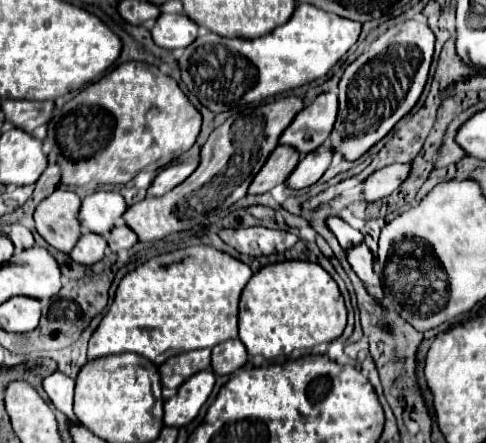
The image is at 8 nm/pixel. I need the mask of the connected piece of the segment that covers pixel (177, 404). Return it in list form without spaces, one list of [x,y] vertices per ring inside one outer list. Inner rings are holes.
[[[211,369],[195,373],[187,383],[183,383],[175,397],[165,401],[165,417],[163,423],[169,427],[183,427],[191,423],[197,415],[207,397],[211,395],[215,385],[215,375]]]

